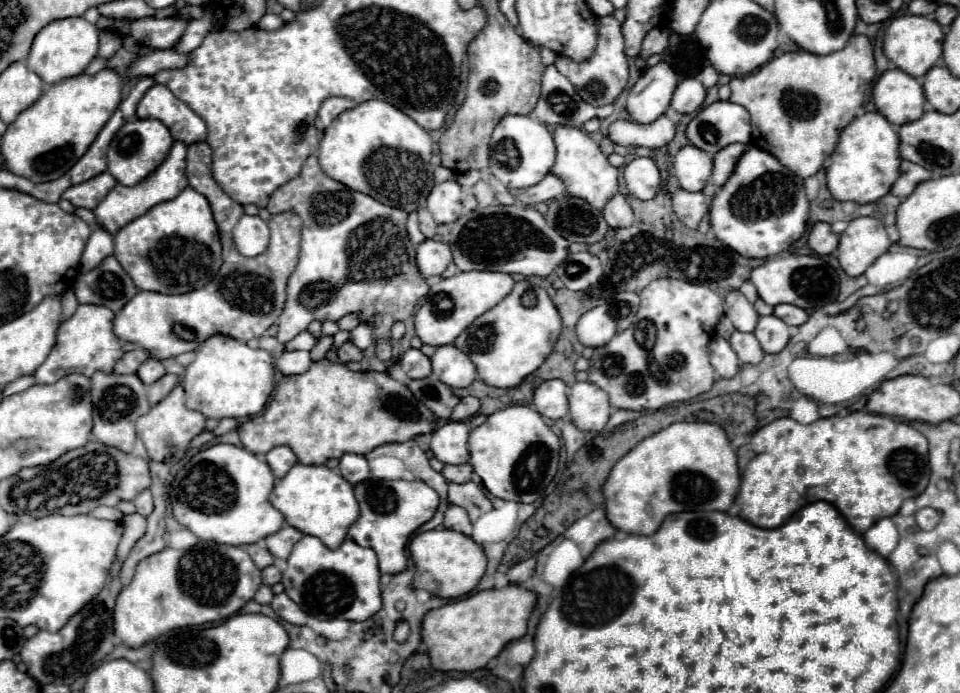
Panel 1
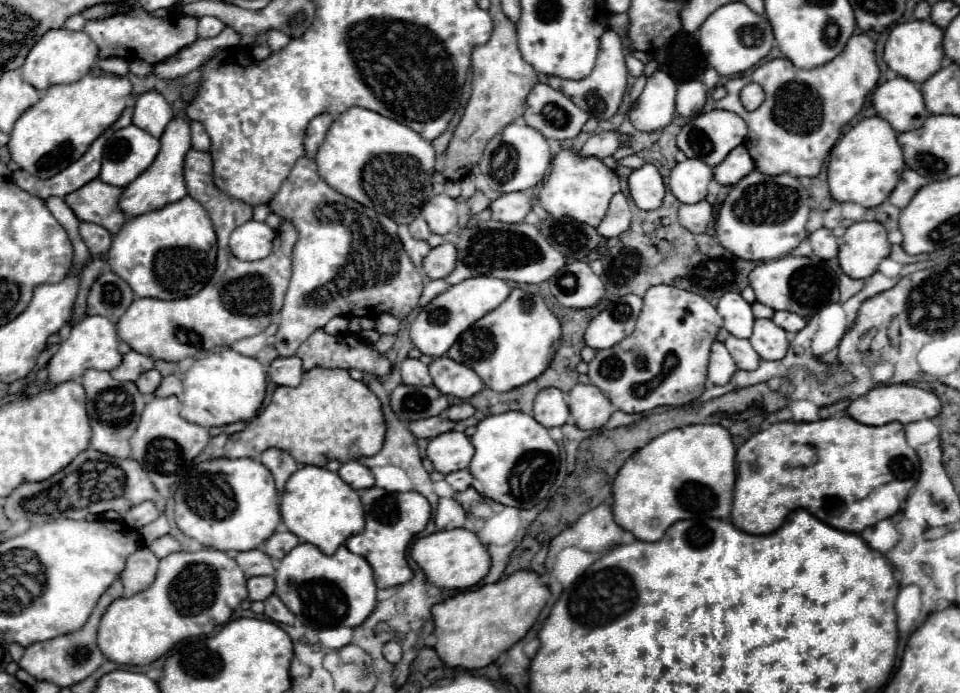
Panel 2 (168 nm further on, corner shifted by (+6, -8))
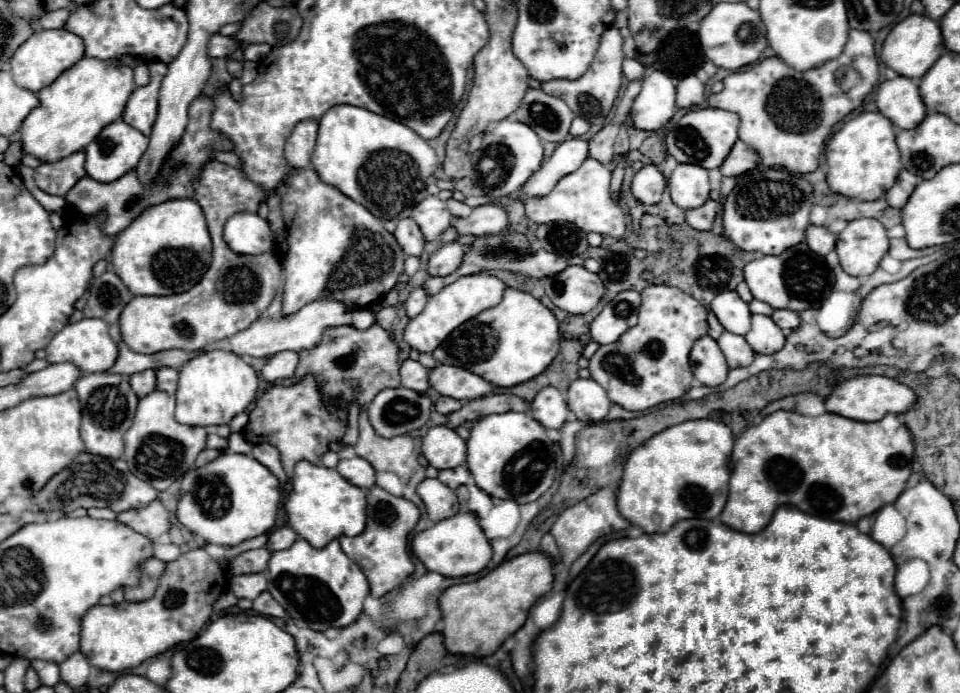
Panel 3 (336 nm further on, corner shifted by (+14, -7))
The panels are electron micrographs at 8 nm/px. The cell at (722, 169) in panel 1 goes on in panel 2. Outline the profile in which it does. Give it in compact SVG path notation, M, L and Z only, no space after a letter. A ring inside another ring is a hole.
M737 146L737 150L731 150L729 156L725 158L725 162L721 162L721 166L713 168L713 174L715 174L715 180L719 184L733 186L741 178L745 178L753 168L755 168L755 164L753 164L747 148Z

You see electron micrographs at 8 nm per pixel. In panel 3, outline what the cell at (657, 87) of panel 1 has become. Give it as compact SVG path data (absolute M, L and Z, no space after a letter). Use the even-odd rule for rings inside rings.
M653 71L645 77L641 93L635 97L631 109L635 129L659 131L675 115L678 81L663 71Z

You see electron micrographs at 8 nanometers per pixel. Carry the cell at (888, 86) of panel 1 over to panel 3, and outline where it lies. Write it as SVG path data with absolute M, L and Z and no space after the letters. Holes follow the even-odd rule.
M895 77L891 81L883 81L875 91L877 109L899 129L915 129L927 115L927 109L919 97L919 85L907 77Z

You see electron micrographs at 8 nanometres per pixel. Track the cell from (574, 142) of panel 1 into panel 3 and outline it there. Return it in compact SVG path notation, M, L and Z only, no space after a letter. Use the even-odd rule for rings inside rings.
M585 159L583 165L557 181L557 185L545 197L531 197L525 201L525 213L535 223L555 223L569 221L585 233L601 233L611 237L621 237L625 233L625 217L621 207L611 199L609 191L611 171L595 159Z

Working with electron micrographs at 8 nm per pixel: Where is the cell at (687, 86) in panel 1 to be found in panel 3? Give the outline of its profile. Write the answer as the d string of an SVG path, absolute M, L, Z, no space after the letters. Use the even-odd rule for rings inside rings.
M689 75L689 77L679 81L679 85L677 85L677 107L689 109L689 107L699 105L703 99L705 99L705 85L695 75Z

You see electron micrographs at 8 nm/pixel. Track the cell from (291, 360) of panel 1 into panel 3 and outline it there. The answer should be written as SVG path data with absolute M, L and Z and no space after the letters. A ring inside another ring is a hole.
M281 351L267 359L265 367L261 369L261 375L269 383L281 383L281 381L293 377L297 363L299 363L299 357L295 351Z

